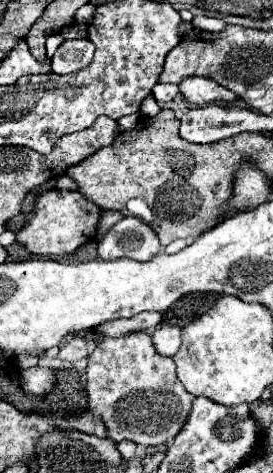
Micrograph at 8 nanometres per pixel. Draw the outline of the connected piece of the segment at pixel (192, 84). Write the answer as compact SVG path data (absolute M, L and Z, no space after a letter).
M188 76L178 86L180 86L180 92L184 94L184 98L190 104L196 104L196 106L208 104L208 102L216 102L216 100L226 100L226 102L236 100L234 92L226 90L224 86L216 84L210 78L204 78L204 76L194 76L194 78Z

